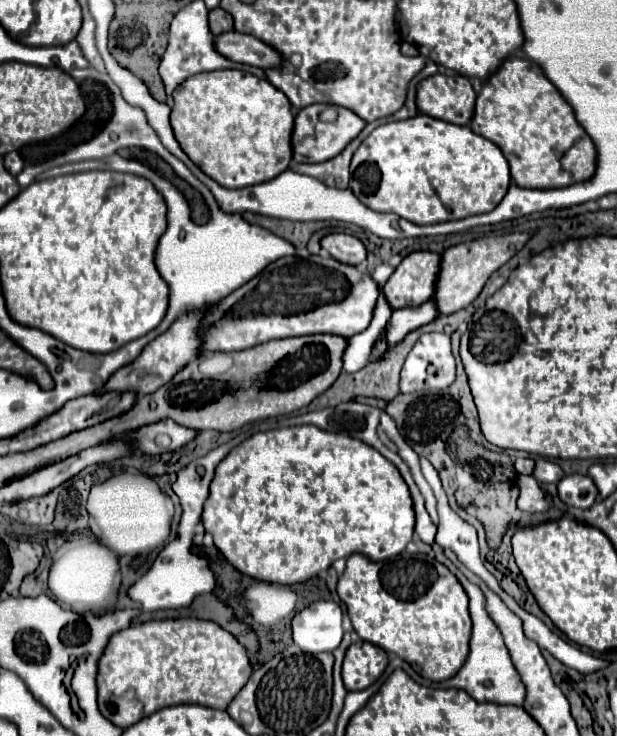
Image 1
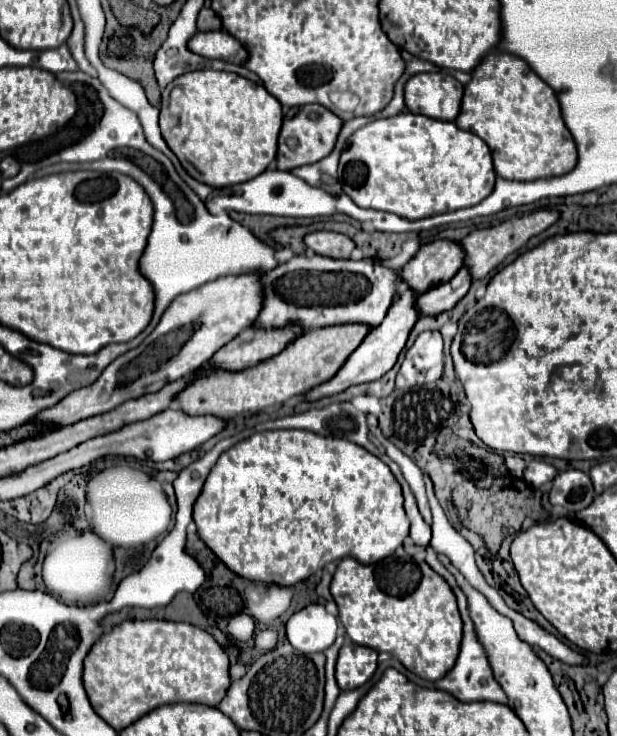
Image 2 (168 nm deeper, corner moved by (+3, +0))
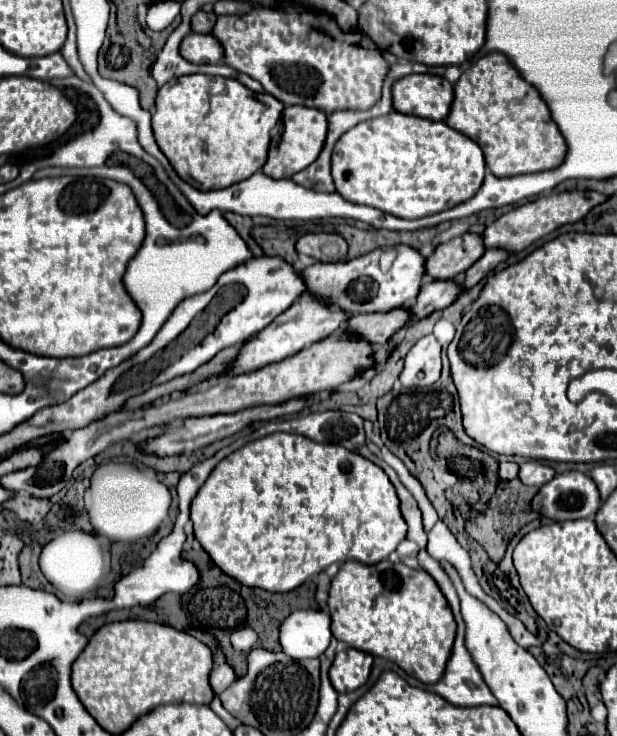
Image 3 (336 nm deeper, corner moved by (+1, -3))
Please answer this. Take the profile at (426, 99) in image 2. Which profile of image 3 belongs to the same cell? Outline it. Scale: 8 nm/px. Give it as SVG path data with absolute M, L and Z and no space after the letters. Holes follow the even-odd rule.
M405 75L395 81L391 95L393 109L399 113L445 121L453 101L453 85L437 75Z

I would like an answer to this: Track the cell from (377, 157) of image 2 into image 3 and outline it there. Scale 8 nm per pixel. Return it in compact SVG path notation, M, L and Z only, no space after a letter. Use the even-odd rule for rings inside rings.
M391 111L383 117L363 121L339 137L331 155L331 175L335 191L343 199L381 209L401 219L417 219L451 209L473 197L485 177L485 159L475 141L451 129L447 123Z

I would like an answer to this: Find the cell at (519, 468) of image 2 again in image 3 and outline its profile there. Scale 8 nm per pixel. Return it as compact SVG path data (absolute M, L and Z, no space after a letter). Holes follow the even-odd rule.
M502 462L499 464L499 478L502 481L510 481L517 477L519 465L515 462Z

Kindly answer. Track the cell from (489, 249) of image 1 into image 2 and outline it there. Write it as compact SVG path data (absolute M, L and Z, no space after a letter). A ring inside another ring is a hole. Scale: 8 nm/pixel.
M535 212L531 216L525 216L525 218L517 218L517 220L511 220L511 222L503 222L499 226L493 226L493 228L485 228L485 230L475 230L471 232L469 236L465 236L459 244L461 248L465 250L465 268L469 268L469 276L473 282L485 278L491 270L495 270L509 254L517 252L531 236L543 232L545 228L549 228L553 222L557 220L557 212Z

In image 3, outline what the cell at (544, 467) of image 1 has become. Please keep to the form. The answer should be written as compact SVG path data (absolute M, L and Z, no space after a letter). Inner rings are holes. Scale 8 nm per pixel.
M525 461L519 465L519 479L525 485L537 485L541 487L543 483L551 481L555 477L555 471L539 461Z

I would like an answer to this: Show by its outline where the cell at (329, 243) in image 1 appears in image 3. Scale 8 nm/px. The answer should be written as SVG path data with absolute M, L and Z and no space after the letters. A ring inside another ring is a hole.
M307 233L299 237L295 249L297 253L315 257L321 263L343 261L347 255L347 243L337 233Z

